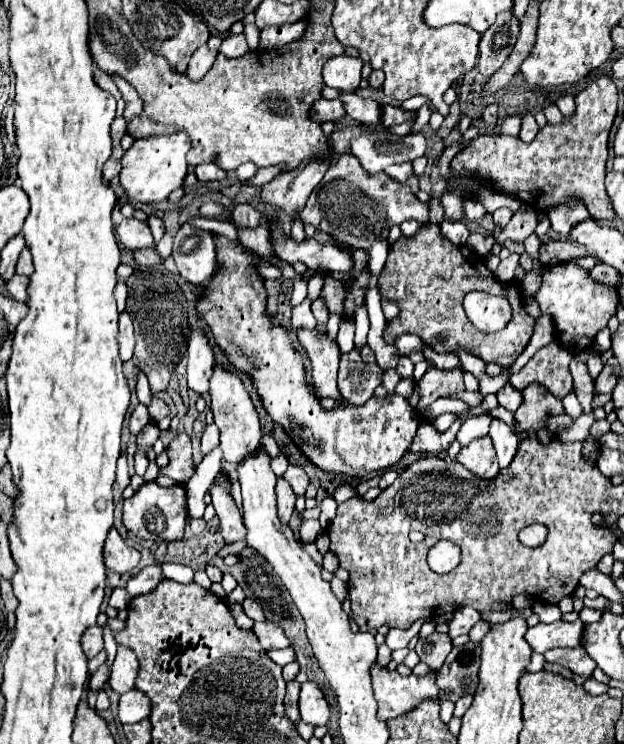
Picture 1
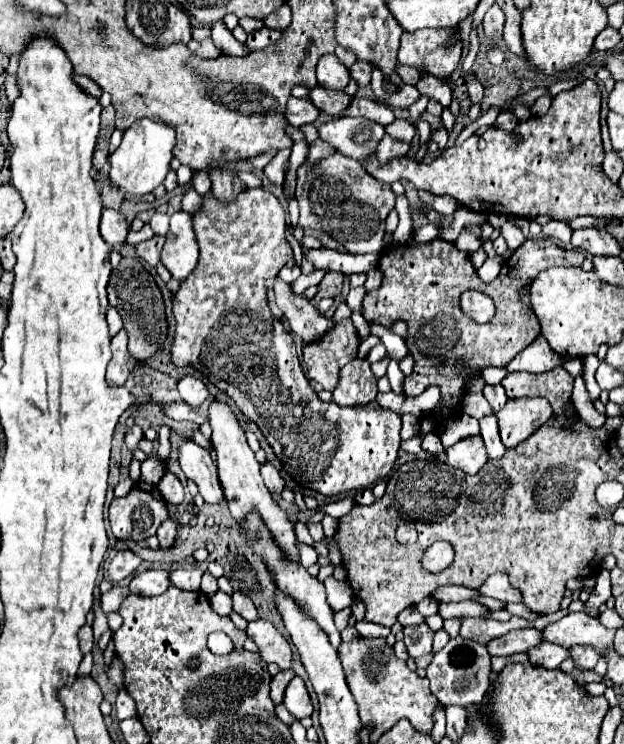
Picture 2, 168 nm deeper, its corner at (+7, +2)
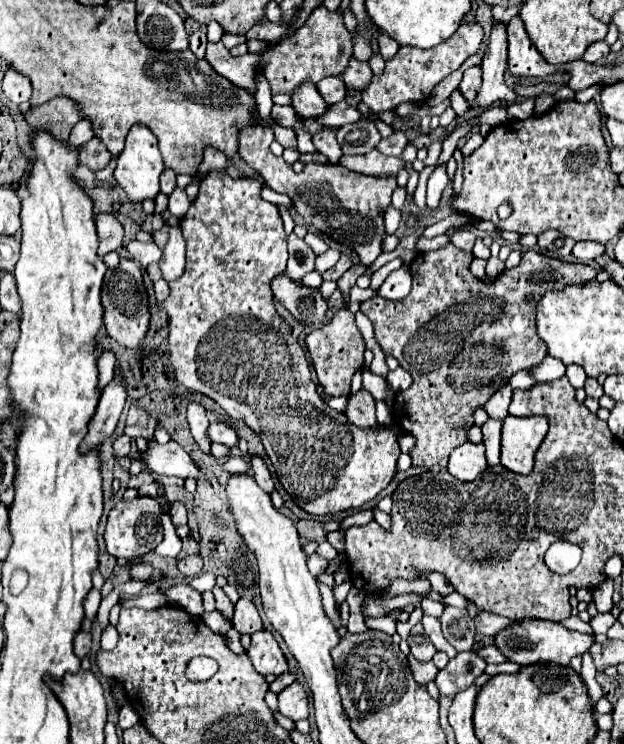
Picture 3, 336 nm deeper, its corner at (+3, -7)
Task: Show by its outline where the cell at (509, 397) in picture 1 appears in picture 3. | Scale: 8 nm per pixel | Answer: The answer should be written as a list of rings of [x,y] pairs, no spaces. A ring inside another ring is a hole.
[[[507,384],[505,388],[499,388],[489,400],[487,404],[483,406],[489,414],[489,418],[497,418],[497,420],[503,420],[509,416],[507,408],[509,408],[509,402],[511,402],[511,396],[513,396],[513,388]]]

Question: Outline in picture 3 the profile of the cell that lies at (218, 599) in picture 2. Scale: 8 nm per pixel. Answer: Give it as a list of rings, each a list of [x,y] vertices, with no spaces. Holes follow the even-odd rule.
[[[217,610],[203,612],[201,620],[205,620],[205,624],[209,624],[209,628],[213,628],[213,632],[217,632],[217,634],[223,634],[223,632],[227,632],[231,628],[231,622],[225,620],[223,614],[217,612]]]

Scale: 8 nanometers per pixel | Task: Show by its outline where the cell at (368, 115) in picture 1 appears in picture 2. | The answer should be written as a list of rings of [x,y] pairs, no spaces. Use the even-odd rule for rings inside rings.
[[[315,87],[311,89],[309,99],[323,111],[329,115],[339,117],[353,101],[351,95],[347,95],[345,91],[333,91],[333,89],[323,89],[323,87]]]

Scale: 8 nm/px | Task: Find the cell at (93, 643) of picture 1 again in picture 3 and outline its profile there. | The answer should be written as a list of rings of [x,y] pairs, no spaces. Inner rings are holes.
[[[77,632],[73,638],[73,652],[77,658],[85,658],[91,652],[91,634],[89,632]]]

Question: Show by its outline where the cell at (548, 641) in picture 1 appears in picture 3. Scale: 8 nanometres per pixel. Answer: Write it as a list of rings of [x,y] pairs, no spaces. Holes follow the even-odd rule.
[[[493,646],[479,648],[479,650],[475,650],[475,654],[479,654],[487,664],[501,664],[501,662],[505,662],[505,656],[501,656],[501,652],[497,652],[497,648],[493,648]]]

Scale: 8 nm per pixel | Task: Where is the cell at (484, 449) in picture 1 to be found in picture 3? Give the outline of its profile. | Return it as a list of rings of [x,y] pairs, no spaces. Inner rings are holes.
[[[465,442],[463,446],[455,448],[449,456],[449,472],[461,482],[475,480],[487,466],[489,464],[485,460],[485,446],[483,444]]]

